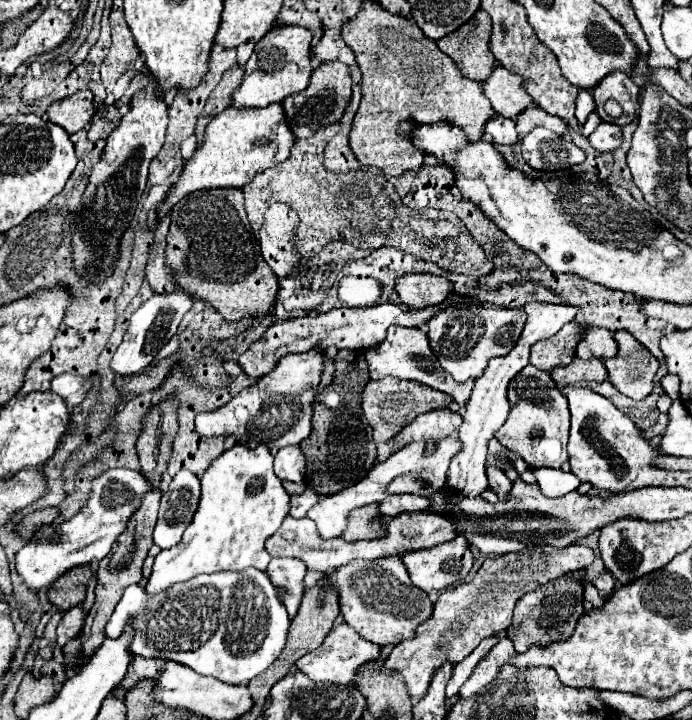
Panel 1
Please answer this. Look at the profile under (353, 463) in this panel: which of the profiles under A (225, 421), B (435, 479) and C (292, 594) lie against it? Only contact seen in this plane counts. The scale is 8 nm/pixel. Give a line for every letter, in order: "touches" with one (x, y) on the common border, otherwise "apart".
A: touches (310, 419)
B: touches (354, 483)
C: apart

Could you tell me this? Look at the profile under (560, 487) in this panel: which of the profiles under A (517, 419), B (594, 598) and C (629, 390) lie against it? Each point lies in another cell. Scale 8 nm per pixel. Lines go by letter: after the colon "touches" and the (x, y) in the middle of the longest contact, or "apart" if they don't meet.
A: touches (547, 467)
B: apart
C: apart

